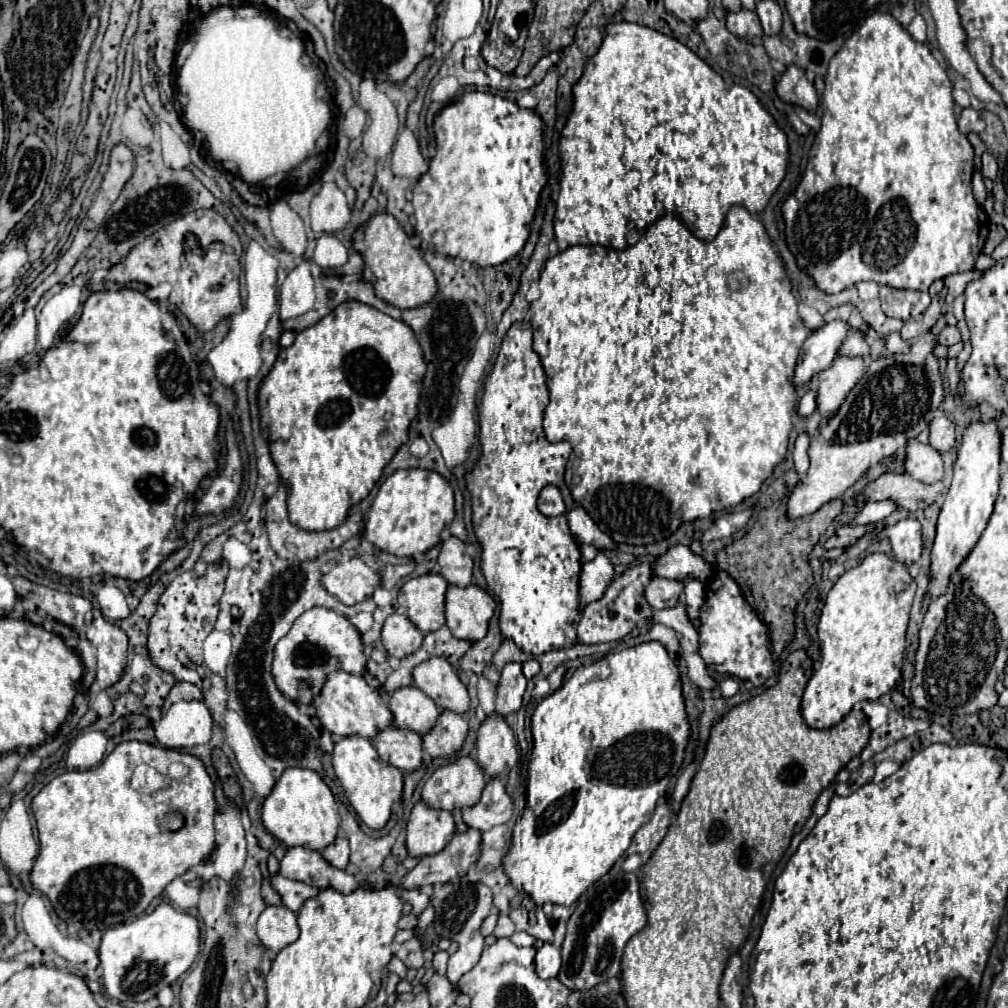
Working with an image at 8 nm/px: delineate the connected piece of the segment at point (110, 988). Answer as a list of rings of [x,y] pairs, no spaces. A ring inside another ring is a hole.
[[[162,902],[154,908],[152,914],[110,928],[102,936],[98,950],[102,986],[110,998],[118,998],[120,1002],[146,1002],[154,998],[162,988],[172,986],[192,966],[198,950],[198,920],[188,912]]]

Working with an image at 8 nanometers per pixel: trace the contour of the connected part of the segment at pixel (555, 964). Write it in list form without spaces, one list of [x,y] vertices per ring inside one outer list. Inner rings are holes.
[[[544,944],[536,954],[536,974],[540,978],[554,978],[560,972],[560,950],[554,944]]]

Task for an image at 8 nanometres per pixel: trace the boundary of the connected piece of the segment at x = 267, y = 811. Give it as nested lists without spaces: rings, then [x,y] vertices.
[[[286,768],[276,782],[272,794],[264,798],[262,806],[262,822],[266,830],[284,842],[288,848],[304,846],[310,850],[324,850],[330,846],[338,836],[340,814],[334,802],[330,788],[314,770],[304,768]]]

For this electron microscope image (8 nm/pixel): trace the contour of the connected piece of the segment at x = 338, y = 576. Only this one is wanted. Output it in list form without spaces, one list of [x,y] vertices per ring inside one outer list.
[[[354,556],[344,564],[332,566],[322,576],[322,584],[342,604],[354,606],[370,598],[374,590],[382,586],[382,578],[378,570],[368,566],[368,562],[364,562],[360,556]]]

